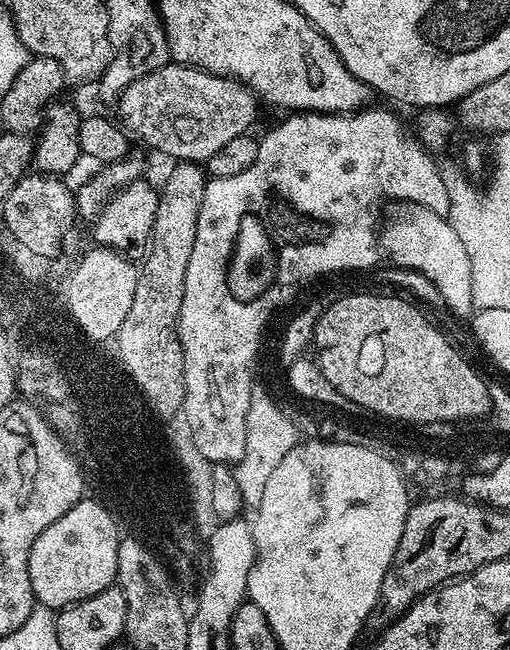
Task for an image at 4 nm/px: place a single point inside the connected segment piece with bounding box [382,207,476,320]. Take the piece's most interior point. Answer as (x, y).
(429, 244)

